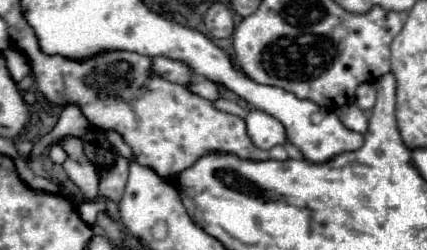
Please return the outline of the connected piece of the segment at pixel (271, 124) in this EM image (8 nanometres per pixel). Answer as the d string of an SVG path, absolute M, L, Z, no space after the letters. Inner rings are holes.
M253 109L247 119L247 133L251 137L251 141L259 147L259 149L271 149L275 145L285 145L287 143L287 133L281 121L277 121L275 117L271 117L265 111Z

